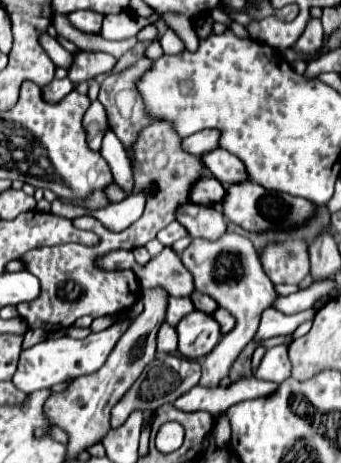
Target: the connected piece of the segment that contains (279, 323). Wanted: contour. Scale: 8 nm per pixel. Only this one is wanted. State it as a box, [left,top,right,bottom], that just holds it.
[257,308,315,340]

